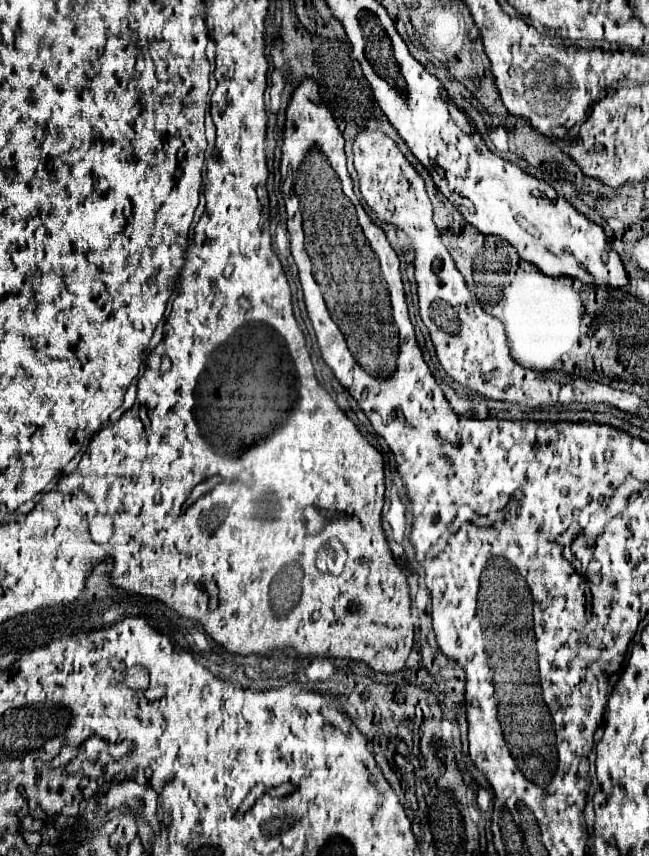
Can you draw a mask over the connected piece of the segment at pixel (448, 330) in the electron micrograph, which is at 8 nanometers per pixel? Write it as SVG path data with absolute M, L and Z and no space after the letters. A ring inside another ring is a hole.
M361 129L353 141L353 153L359 189L367 205L379 215L379 219L401 227L413 241L421 319L431 333L431 341L443 369L459 385L475 389L487 399L533 407L557 405L563 403L563 397L569 397L569 403L573 403L577 391L571 395L563 391L563 379L571 379L571 375L563 375L561 371L525 369L513 361L507 349L503 323L485 313L471 297L463 275L457 271L437 227L433 225L433 209L423 177L405 159L399 147L381 129Z

